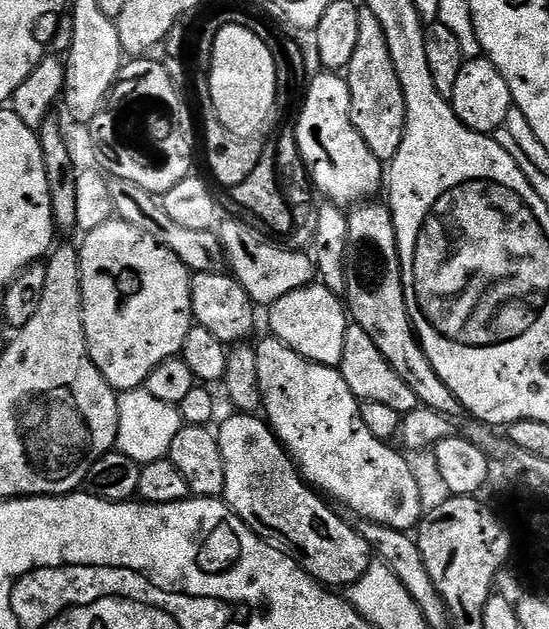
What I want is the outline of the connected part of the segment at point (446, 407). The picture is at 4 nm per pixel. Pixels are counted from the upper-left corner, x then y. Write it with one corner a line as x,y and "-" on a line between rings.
366,201
355,206
348,215
348,241
346,242
346,294
345,306
351,320
372,337
376,349
384,353
388,365
404,377
404,381
416,393
423,408
446,415
458,421
464,412
460,401
440,381
432,369
428,357
410,324
410,314
406,308
406,298
402,288
402,270
398,256
398,242
394,232
394,219
385,202

